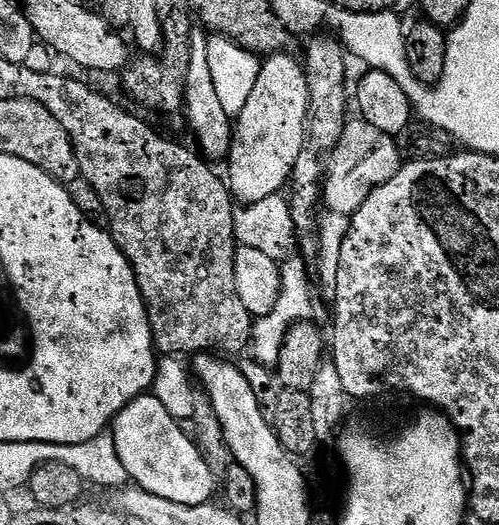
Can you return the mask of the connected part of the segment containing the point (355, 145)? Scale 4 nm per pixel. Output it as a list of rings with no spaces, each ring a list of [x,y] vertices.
[[[347,120],[344,135],[330,157],[328,180],[324,185],[325,208],[331,213],[335,213],[337,209],[357,211],[354,205],[362,205],[362,201],[368,199],[368,195],[372,191],[376,191],[376,187],[388,183],[388,179],[392,179],[392,175],[396,175],[396,171],[400,171],[400,167],[404,164],[404,156],[402,157],[401,151],[398,150],[398,143],[395,138],[388,136],[384,131],[376,131],[376,127],[372,127],[367,121]]]

